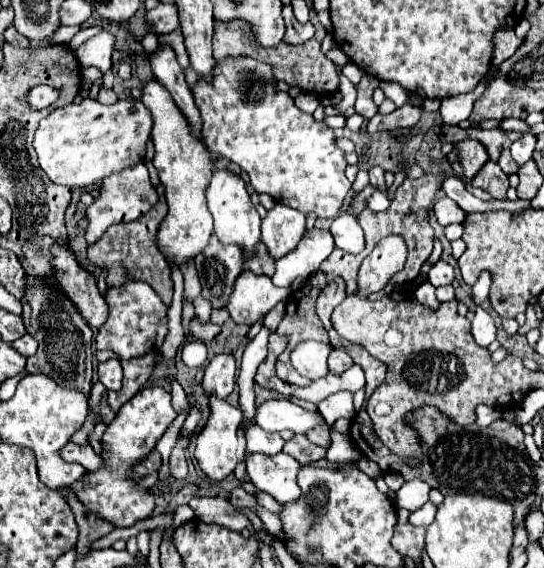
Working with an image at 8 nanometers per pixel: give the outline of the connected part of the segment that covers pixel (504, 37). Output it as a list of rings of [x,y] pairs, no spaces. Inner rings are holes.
[[[502,26],[494,32],[494,52],[492,52],[492,64],[498,66],[506,58],[510,58],[516,52],[516,46],[522,44],[520,38],[516,38],[512,26]]]

